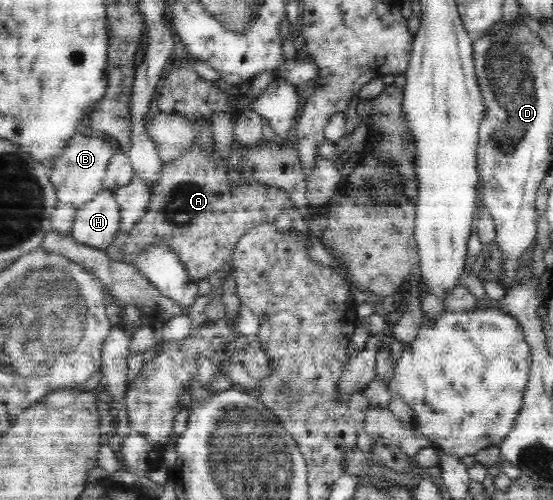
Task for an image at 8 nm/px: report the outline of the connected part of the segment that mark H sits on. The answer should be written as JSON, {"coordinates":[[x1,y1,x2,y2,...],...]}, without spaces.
{"coordinates":[[103,188,93,198,78,208,73,223,72,237,78,243,105,249,121,231,121,207,114,191]]}

